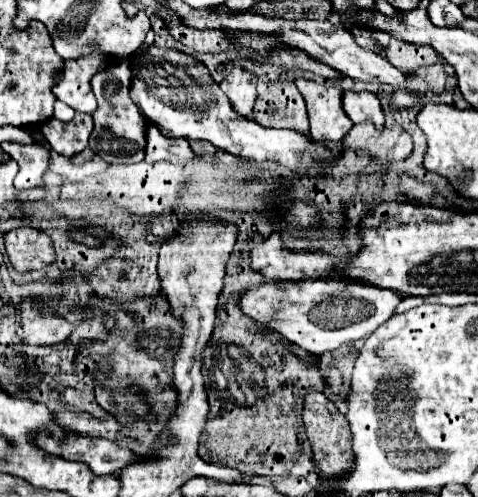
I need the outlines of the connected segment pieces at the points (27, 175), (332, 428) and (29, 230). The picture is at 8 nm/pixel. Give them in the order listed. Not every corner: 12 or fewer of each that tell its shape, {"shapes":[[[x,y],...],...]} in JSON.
{"shapes":[[[3,143],[19,163],[15,187],[39,187],[49,151],[39,145]],[[305,395],[303,421],[319,477],[353,463],[351,435],[335,403]],[[33,227],[5,235],[17,271],[55,261],[51,239]]]}

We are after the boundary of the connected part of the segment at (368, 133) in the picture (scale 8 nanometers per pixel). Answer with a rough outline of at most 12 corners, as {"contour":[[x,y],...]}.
{"contour":[[353,125],[345,151],[403,161],[413,147],[401,127]]}

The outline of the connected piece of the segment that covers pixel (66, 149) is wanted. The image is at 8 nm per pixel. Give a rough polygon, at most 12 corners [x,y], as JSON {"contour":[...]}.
{"contour":[[91,115],[43,123],[43,135],[63,155],[87,147]]}

